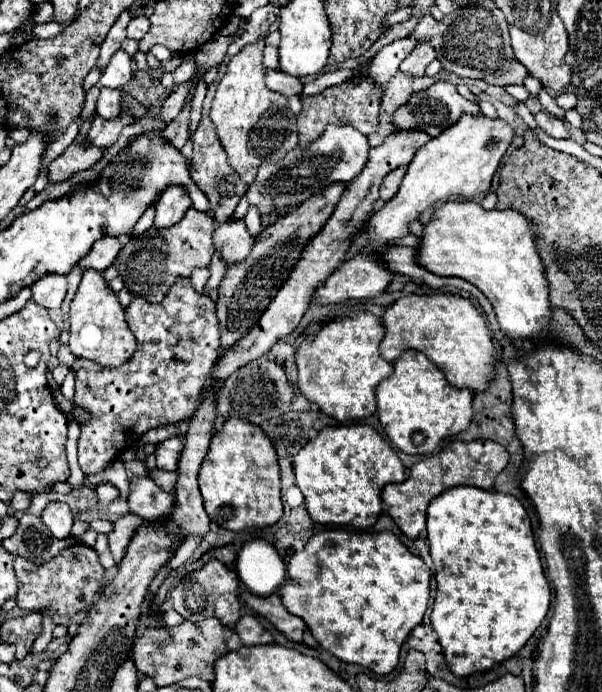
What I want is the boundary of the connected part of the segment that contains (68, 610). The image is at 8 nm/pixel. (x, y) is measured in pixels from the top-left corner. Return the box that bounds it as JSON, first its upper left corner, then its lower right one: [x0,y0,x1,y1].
[15,544,105,618]

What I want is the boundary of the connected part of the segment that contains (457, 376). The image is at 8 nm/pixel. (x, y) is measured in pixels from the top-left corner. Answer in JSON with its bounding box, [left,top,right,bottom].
[379,292,495,392]

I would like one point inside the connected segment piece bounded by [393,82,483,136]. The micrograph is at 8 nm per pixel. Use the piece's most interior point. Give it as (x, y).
(435, 109)

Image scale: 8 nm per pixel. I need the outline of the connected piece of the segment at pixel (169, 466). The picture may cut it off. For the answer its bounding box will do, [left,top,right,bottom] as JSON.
[155,436,183,470]

